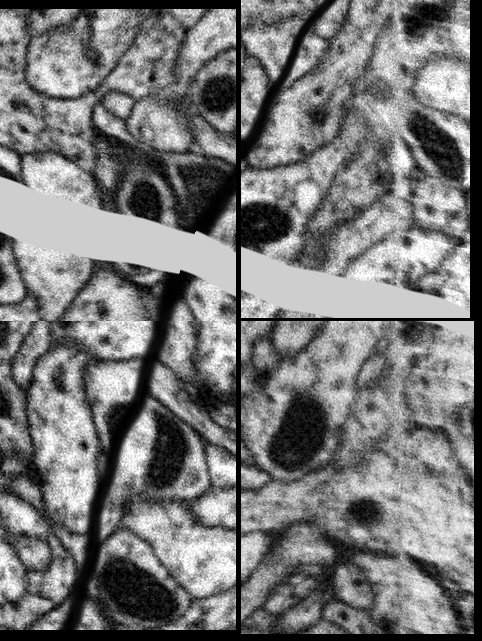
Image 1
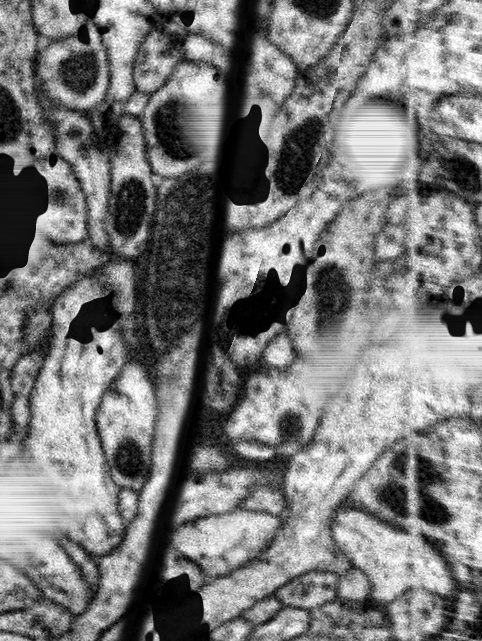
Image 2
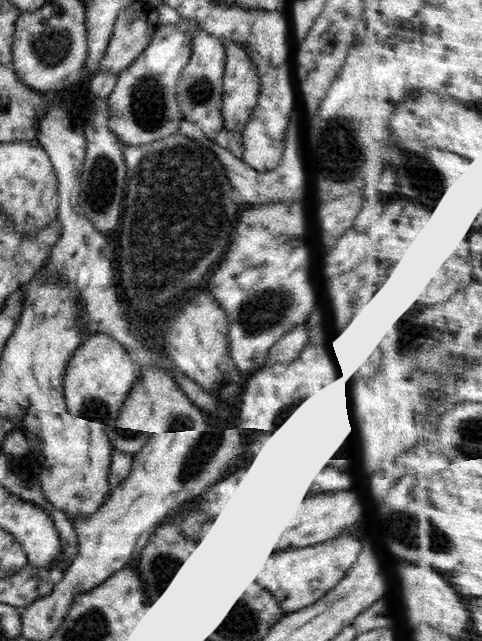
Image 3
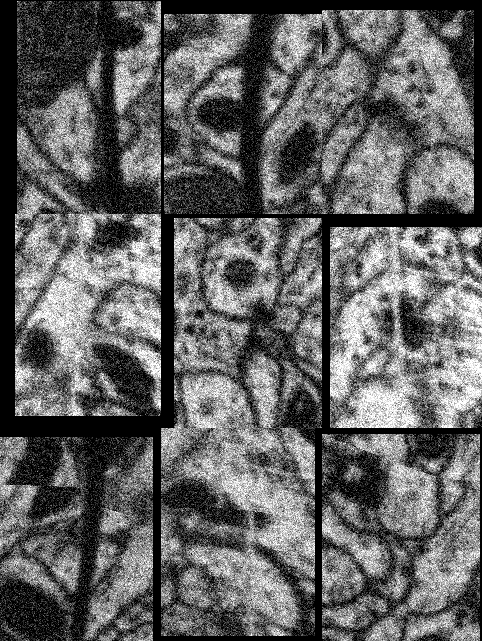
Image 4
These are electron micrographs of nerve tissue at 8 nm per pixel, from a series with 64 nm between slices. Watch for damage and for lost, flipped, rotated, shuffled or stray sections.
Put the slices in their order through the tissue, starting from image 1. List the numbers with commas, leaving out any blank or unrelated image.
1, 4, 3, 2

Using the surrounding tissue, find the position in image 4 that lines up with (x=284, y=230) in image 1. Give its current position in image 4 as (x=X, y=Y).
(x=140, y=43)

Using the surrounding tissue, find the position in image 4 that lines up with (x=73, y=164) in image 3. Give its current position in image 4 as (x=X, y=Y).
(x=266, y=390)

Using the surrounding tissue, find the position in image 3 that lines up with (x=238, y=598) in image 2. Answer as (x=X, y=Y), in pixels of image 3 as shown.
(x=319, y=628)

